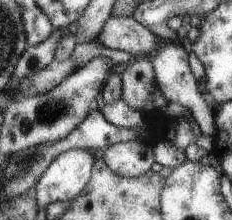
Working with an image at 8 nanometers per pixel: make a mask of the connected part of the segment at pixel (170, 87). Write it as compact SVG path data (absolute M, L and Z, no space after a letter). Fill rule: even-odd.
M163 45L161 48L156 47L149 58L156 85L164 99L170 104L178 104L185 107L189 115L197 123L201 133L212 136L214 133L214 112L200 96L201 93L198 91L196 83L197 79L192 75L188 67L187 53L180 46Z

